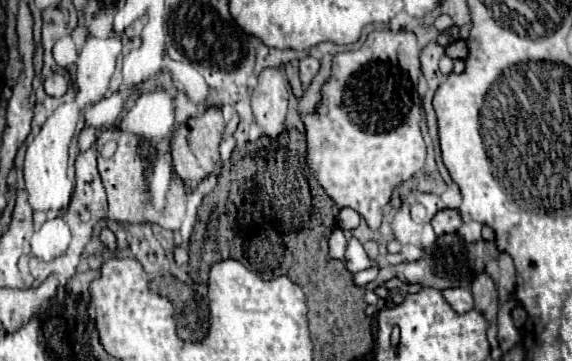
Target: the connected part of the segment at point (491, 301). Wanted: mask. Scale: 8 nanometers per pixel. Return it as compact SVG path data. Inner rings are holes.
M479 272L473 278L471 294L475 300L475 310L479 310L487 320L495 320L497 308L499 308L499 294L497 294L495 282L487 272Z

